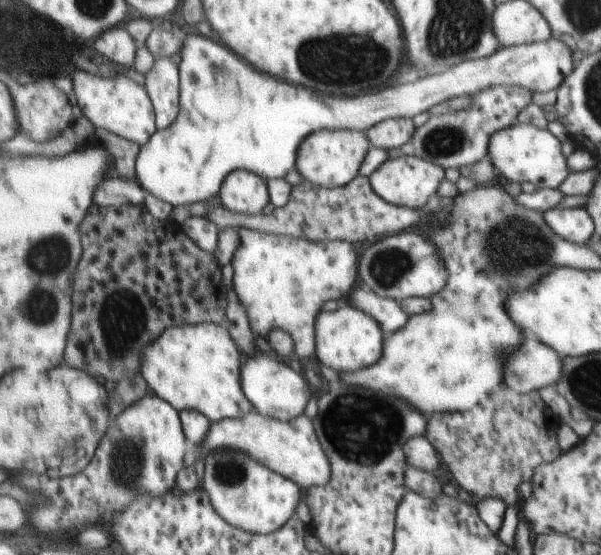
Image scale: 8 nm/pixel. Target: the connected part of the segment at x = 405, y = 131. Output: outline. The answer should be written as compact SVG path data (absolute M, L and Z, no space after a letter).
M406 117L386 119L367 128L364 132L370 145L381 149L400 148L411 140L416 130L412 119Z

